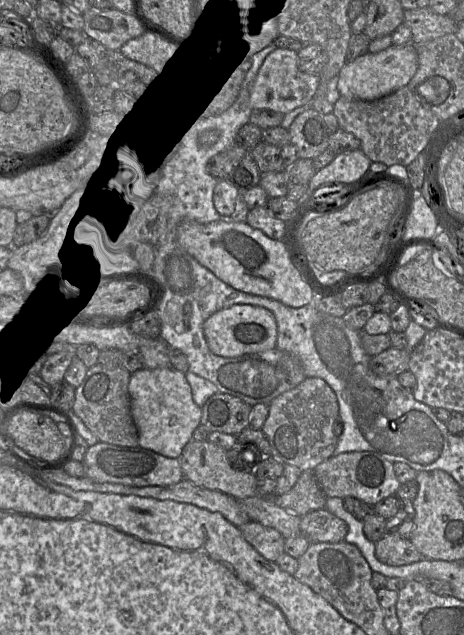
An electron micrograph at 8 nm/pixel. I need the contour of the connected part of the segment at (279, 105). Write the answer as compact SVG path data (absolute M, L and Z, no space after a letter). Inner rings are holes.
M276 46L267 54L256 75L248 85L248 106L252 110L269 109L286 114L311 101L319 84L319 74L309 74L299 68L298 51Z

